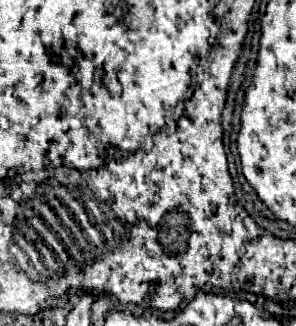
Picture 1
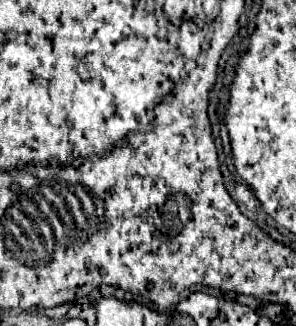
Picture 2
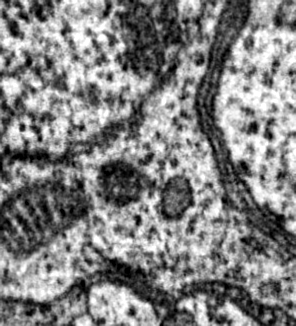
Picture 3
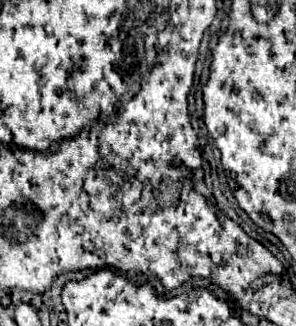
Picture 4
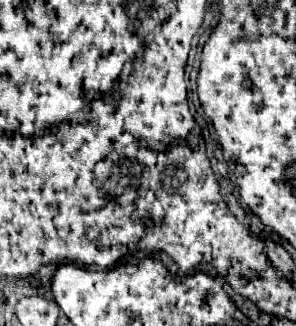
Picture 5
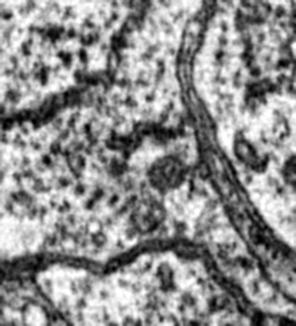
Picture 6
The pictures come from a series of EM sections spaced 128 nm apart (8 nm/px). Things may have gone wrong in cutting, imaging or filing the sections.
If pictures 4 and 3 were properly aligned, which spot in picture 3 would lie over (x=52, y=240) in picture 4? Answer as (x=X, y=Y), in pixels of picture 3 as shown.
(x=59, y=237)

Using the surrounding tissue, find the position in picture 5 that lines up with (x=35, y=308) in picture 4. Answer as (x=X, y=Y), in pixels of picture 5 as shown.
(x=43, y=306)

